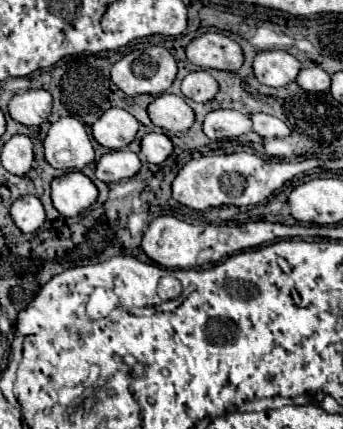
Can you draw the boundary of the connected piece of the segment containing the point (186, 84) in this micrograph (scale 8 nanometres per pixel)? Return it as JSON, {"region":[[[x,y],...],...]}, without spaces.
{"region":[[[206,70],[190,72],[182,80],[182,94],[194,102],[208,102],[216,96],[218,84]]]}

